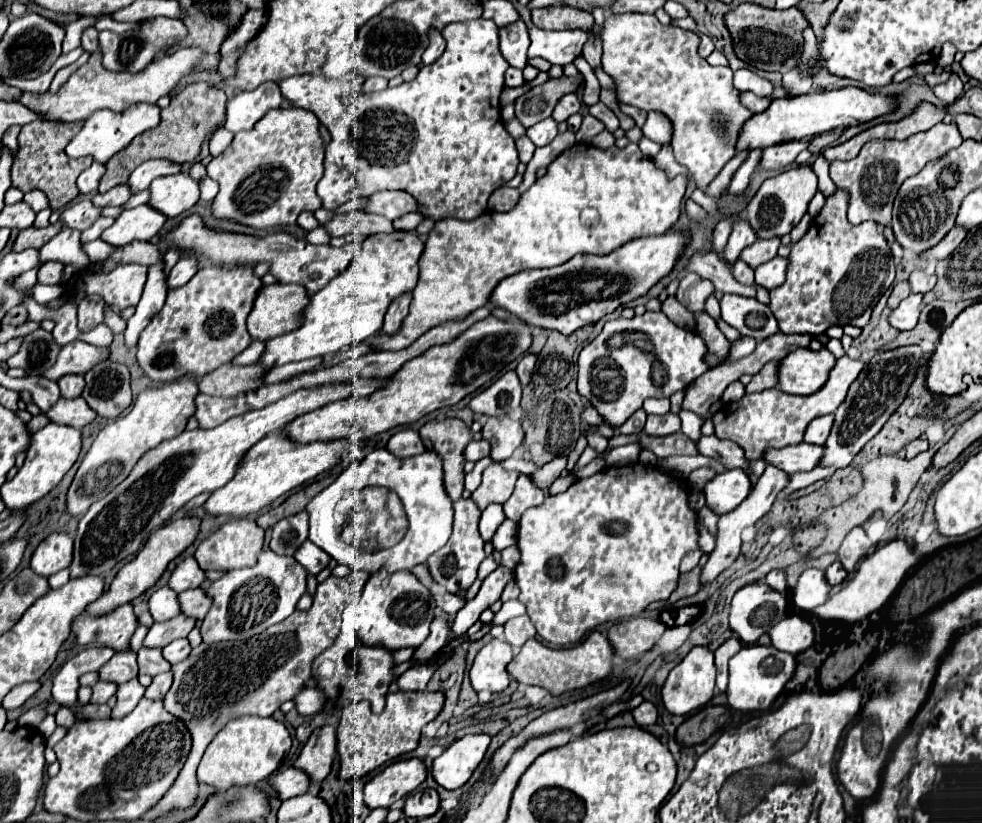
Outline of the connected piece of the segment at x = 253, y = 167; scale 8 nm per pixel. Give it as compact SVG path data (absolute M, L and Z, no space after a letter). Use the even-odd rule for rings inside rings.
M272 109L252 131L236 133L232 145L208 165L208 177L218 181L220 193L210 211L216 219L230 219L252 229L296 225L302 211L322 207L316 185L324 171L324 141L314 113L302 109Z

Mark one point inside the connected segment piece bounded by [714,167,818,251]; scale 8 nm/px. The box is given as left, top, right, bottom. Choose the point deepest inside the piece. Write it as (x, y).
(781, 202)

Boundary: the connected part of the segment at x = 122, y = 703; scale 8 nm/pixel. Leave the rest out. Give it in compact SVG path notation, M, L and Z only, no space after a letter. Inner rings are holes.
M130 679L116 689L116 705L112 709L111 717L121 718L130 713L138 701L144 697L144 687L138 683L138 679Z

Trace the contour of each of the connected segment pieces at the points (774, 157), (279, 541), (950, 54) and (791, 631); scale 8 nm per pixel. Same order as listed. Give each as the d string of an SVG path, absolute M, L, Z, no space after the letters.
M788 141L788 143L780 143L780 145L772 145L764 149L762 161L760 161L760 169L784 169L786 165L794 163L796 155L800 151L804 151L808 147L810 141Z
M296 513L278 521L272 527L270 549L276 555L294 555L294 551L308 539L308 513Z
M945 43L942 46L940 55L938 56L936 63L942 68L951 65L954 62L956 52L957 49L954 45L950 43Z
M798 615L782 619L780 623L776 623L768 631L768 635L770 635L772 647L776 647L778 651L792 653L792 655L798 655L798 653L806 651L814 643L812 625Z

